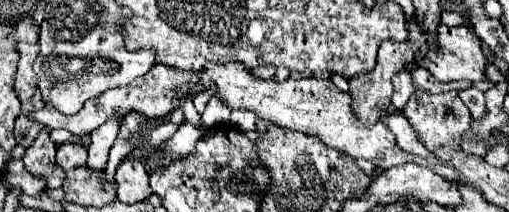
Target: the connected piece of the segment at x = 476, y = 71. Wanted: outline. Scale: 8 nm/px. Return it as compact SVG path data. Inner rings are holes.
M439 25L437 29L437 37L439 37L439 53L431 53L431 49L427 49L425 57L421 57L417 61L419 67L425 67L431 71L431 75L437 81L449 83L449 81L459 81L459 79L469 79L473 83L477 81L487 81L487 77L483 75L483 67L487 63L487 57L483 55L481 49L481 41L477 39L477 35L473 33L473 29L469 27L445 27Z

